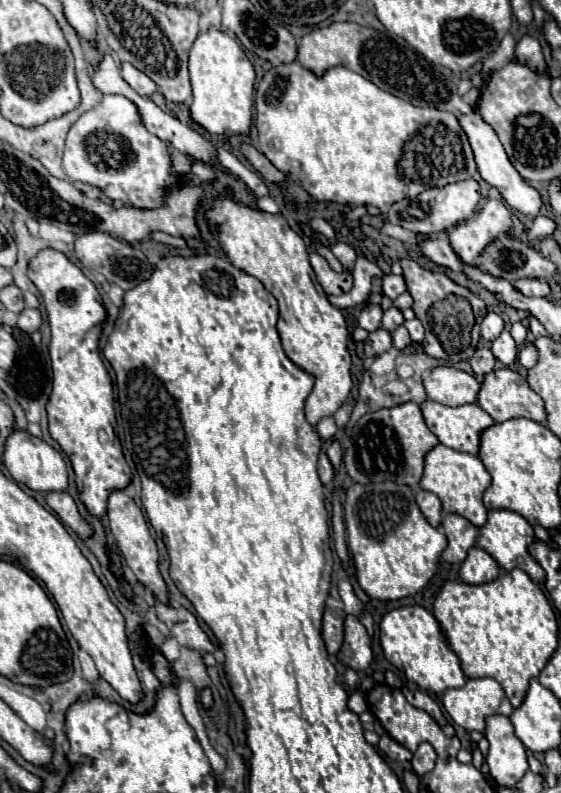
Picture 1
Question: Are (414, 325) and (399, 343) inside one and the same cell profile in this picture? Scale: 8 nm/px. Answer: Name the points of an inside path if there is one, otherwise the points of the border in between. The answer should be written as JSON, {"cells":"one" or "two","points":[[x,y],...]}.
{"cells":"two","points":[[403,325],[405,325],[405,327],[407,328],[407,331],[411,336],[413,344]]}

